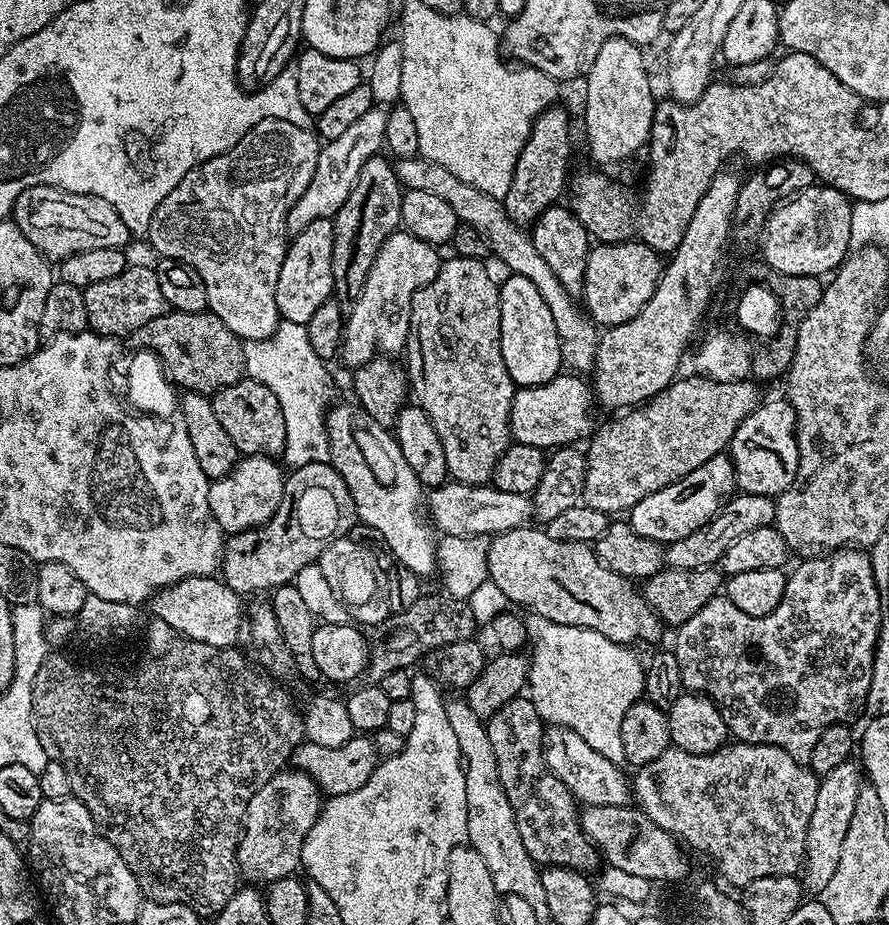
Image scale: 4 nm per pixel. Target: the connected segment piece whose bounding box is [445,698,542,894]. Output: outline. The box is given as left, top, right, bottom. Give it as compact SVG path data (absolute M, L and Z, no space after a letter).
M449 699L445 706L446 716L450 720L451 729L458 738L461 747L461 761L464 766L466 778L466 826L468 827L468 844L490 866L494 886L497 893L507 894L511 888L514 890L542 890L542 882L537 864L526 854L526 846L522 846L522 837L518 834L518 822L514 822L514 810L510 806L510 798L506 798L506 790L502 790L502 778L498 774L498 762L494 758L494 746L490 746L490 738L485 721L474 710L470 710L467 699Z

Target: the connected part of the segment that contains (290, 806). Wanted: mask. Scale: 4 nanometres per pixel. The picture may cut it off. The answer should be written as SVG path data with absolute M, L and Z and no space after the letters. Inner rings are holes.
M281 770L250 798L244 811L240 844L236 848L236 867L245 881L271 882L291 876L301 867L300 855L306 834L322 807L320 787L299 770Z

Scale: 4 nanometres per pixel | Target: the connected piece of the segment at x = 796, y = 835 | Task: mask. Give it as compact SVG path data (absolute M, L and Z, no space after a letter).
M729 742L710 754L690 754L669 746L654 762L639 765L635 772L630 792L640 811L675 836L681 845L709 856L717 870L730 883L737 884L737 889L743 890L754 878L796 876L801 871L806 830L810 814L814 814L820 781L807 763L790 758L786 750L773 744Z

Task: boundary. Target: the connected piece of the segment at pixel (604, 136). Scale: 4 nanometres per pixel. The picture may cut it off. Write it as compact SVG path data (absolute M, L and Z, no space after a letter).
M615 36L602 44L602 50L598 50L598 54L592 59L592 64L589 66L586 73L584 84L584 132L588 135L588 152L600 164L620 164L623 160L628 160L636 151L643 149L647 145L652 134L652 119L656 113L658 103L657 97L652 97L652 80L648 77L648 68L644 65L644 56L641 45L630 42L624 36Z

